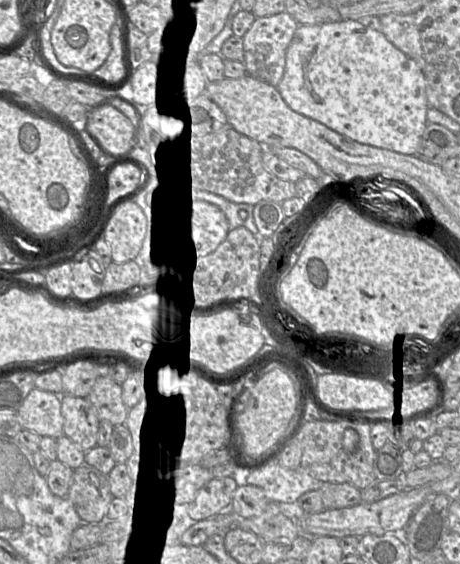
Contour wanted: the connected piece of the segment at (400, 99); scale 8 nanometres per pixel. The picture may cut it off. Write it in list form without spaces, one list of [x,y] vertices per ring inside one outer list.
[[[340,19],[314,25],[299,25],[293,40],[291,41],[285,57],[285,69],[283,77],[277,85],[281,97],[285,103],[295,112],[316,120],[328,128],[350,139],[370,146],[391,150],[405,155],[416,155],[427,121],[429,106],[426,95],[426,79],[419,65],[405,53],[393,45],[382,31],[364,26],[358,20]]]

